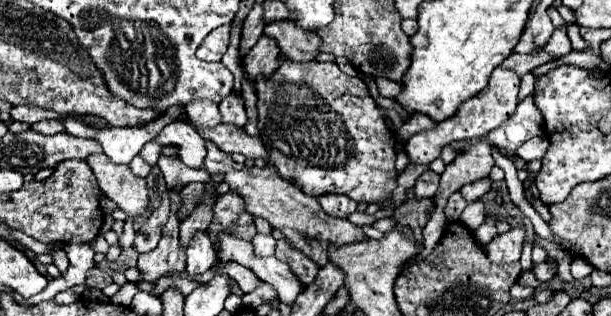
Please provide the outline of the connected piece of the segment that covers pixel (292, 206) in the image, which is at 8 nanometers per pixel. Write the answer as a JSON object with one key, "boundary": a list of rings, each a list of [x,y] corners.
{"boundary":[[[205,140],[207,144],[207,160],[203,160],[203,170],[209,172],[211,176],[223,176],[223,180],[229,184],[231,190],[239,192],[239,196],[245,202],[247,212],[251,212],[253,216],[261,216],[265,218],[273,228],[277,228],[279,232],[283,232],[283,236],[299,250],[303,250],[311,260],[315,260],[321,266],[327,264],[327,244],[347,244],[347,242],[361,242],[367,240],[365,232],[351,224],[345,218],[333,218],[329,214],[325,214],[319,206],[317,200],[305,196],[303,192],[299,192],[295,186],[287,184],[287,180],[283,180],[273,166],[245,166],[245,164],[237,164],[231,154],[223,152],[221,148],[215,148],[215,144],[211,144],[211,140]]]}

